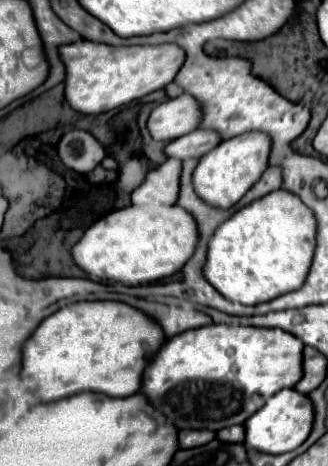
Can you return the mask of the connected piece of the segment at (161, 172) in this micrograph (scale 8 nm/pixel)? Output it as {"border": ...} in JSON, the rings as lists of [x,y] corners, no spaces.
{"border":[[[168,159],[150,171],[146,181],[132,193],[134,205],[174,205],[180,193],[182,159]]]}

